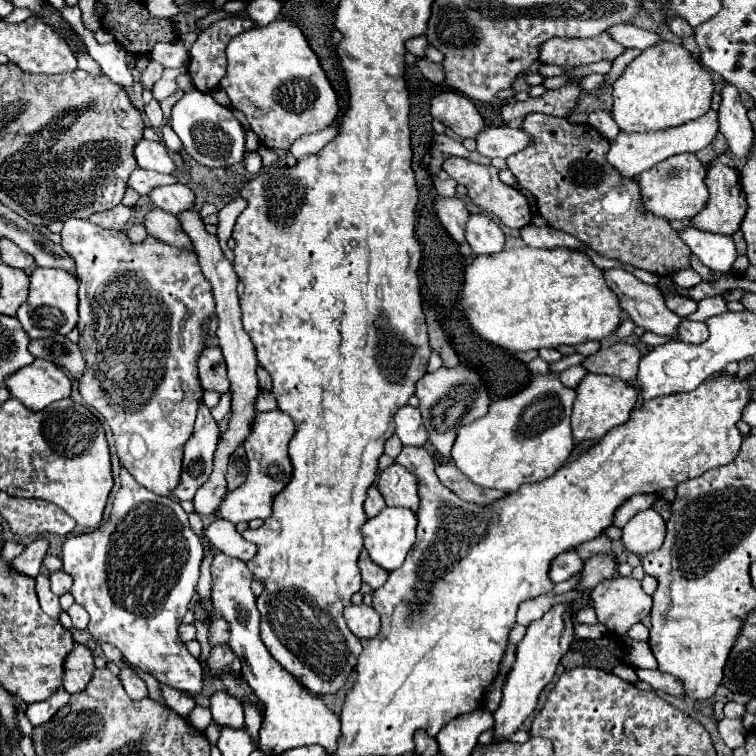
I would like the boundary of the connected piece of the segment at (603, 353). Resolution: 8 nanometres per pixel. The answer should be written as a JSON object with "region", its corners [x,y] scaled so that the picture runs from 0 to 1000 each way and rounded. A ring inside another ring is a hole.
{"region":[[[815,452],[807,460],[791,463],[788,468],[778,471],[772,479],[772,487],[778,492],[794,492],[804,497],[815,497],[831,508],[841,503],[841,489],[849,468],[841,458],[828,455],[828,452]]]}

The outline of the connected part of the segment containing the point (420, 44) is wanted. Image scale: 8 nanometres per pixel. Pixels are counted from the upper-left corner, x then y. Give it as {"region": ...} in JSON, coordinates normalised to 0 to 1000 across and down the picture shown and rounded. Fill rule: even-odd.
{"region":[[[558,45],[558,48],[550,48],[550,50],[542,50],[542,53],[537,53],[537,66],[540,69],[545,69],[548,74],[561,74],[561,66],[563,66],[563,48]]]}

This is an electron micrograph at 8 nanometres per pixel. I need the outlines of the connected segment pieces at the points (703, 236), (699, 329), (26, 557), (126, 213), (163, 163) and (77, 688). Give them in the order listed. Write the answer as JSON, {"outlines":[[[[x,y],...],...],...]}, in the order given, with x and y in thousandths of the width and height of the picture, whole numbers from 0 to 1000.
{"outlines":[[[[915,299],[907,304],[899,304],[899,312],[931,352],[937,352],[944,360],[966,360],[976,339],[966,312],[929,307]]],[[[902,423],[897,431],[896,450],[910,452],[910,455],[929,455],[937,447],[937,434],[931,426],[918,426],[918,423]]],[[[50,709],[45,717],[37,720],[37,725],[34,725],[21,741],[16,741],[16,749],[19,749],[24,757],[29,757],[29,759],[50,762],[53,746],[56,746],[56,738],[61,735],[63,722],[66,722],[66,714],[58,712],[58,709]]],[[[153,272],[148,278],[140,278],[140,280],[130,280],[130,283],[122,283],[119,286],[119,294],[135,299],[135,302],[148,302],[148,304],[167,304],[172,296],[175,296],[175,286],[177,286],[180,275],[175,272]]],[[[188,185],[180,193],[177,206],[183,212],[183,220],[190,225],[206,225],[206,228],[217,228],[217,230],[230,230],[230,225],[233,225],[233,220],[230,220],[228,209],[222,206],[222,198],[214,188]]],[[[98,852],[98,860],[90,865],[85,878],[85,913],[93,918],[108,915],[122,899],[124,886],[122,860],[111,852]]]]}

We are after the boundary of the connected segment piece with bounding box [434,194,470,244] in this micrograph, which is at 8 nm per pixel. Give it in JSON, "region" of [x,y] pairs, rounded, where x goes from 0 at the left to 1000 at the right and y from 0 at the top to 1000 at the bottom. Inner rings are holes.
{"region":[[[577,257],[577,280],[579,280],[579,288],[585,294],[585,299],[593,304],[593,310],[606,320],[606,323],[614,323],[616,315],[614,315],[614,299],[616,299],[616,291],[622,288],[619,278],[614,275],[614,267],[608,262],[587,262],[582,257]]]}

